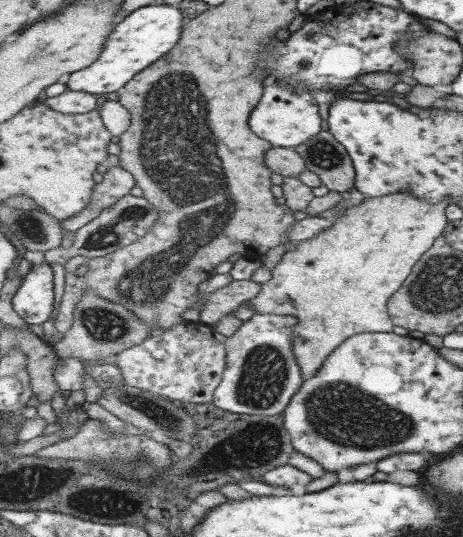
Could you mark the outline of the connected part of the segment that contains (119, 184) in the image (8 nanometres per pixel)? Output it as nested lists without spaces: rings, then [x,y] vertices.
[[[120,164],[109,167],[100,184],[96,184],[96,190],[88,208],[76,216],[70,216],[59,222],[61,230],[77,233],[98,218],[106,208],[113,206],[114,202],[128,196],[134,186],[137,186],[137,183],[132,173],[122,168]]]

